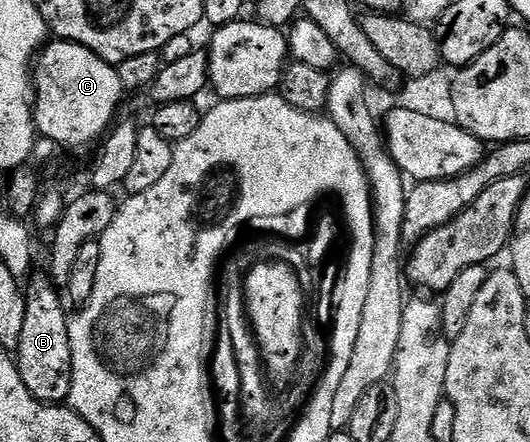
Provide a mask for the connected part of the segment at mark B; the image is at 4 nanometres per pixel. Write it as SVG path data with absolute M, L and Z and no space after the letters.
M50 276L34 277L30 278L31 286L25 289L27 310L17 350L17 364L21 379L31 394L44 405L57 405L67 401L71 390L73 355L69 347L69 313L63 310L64 298Z

